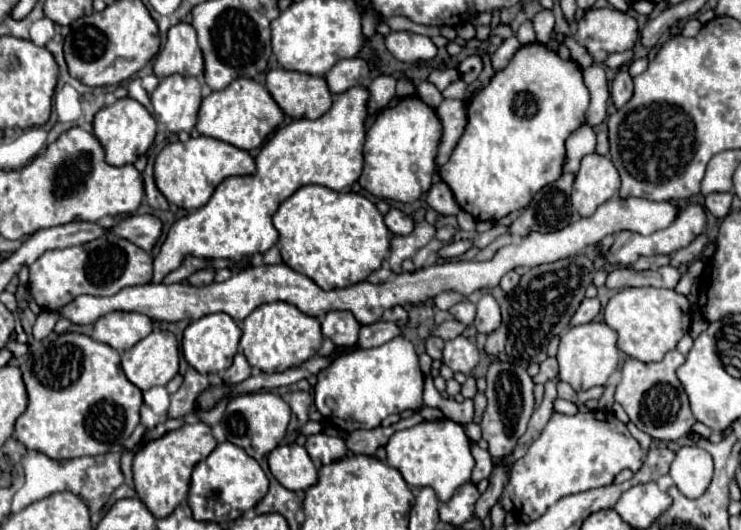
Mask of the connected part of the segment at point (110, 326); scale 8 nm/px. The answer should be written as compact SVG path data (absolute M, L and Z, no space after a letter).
M113 311L99 317L93 325L93 339L111 345L117 351L131 349L153 331L153 321L141 313Z

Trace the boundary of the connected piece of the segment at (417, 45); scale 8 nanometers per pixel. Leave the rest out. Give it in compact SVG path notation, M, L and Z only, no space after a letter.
M399 31L391 33L385 37L385 45L391 51L391 55L399 61L429 61L435 59L437 47L429 37L409 33L409 31Z

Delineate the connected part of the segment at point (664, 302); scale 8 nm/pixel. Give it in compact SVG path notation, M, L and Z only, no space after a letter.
M627 287L613 295L605 307L605 323L617 331L617 347L639 361L661 361L667 351L673 351L691 327L691 305L685 295L673 289Z

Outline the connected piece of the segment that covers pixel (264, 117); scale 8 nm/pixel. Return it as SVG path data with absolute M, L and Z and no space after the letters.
M239 77L227 89L213 91L209 97L203 99L201 109L199 109L199 121L195 129L201 135L215 137L243 151L251 151L259 147L283 121L285 121L285 113L275 103L275 99L269 95L265 85L253 79Z

